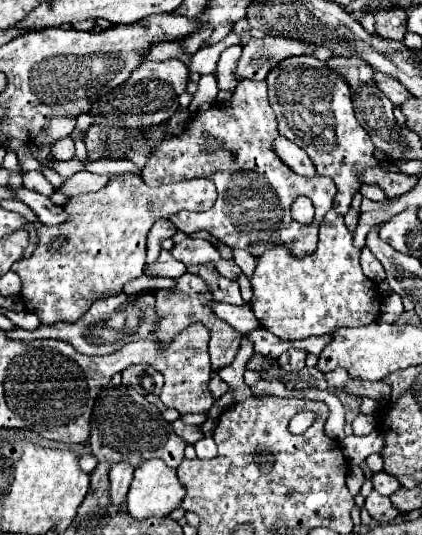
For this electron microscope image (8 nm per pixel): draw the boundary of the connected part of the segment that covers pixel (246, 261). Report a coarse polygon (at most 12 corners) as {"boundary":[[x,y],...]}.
{"boundary":[[233,250],[233,260],[247,278],[253,276],[255,258],[247,250]]}

